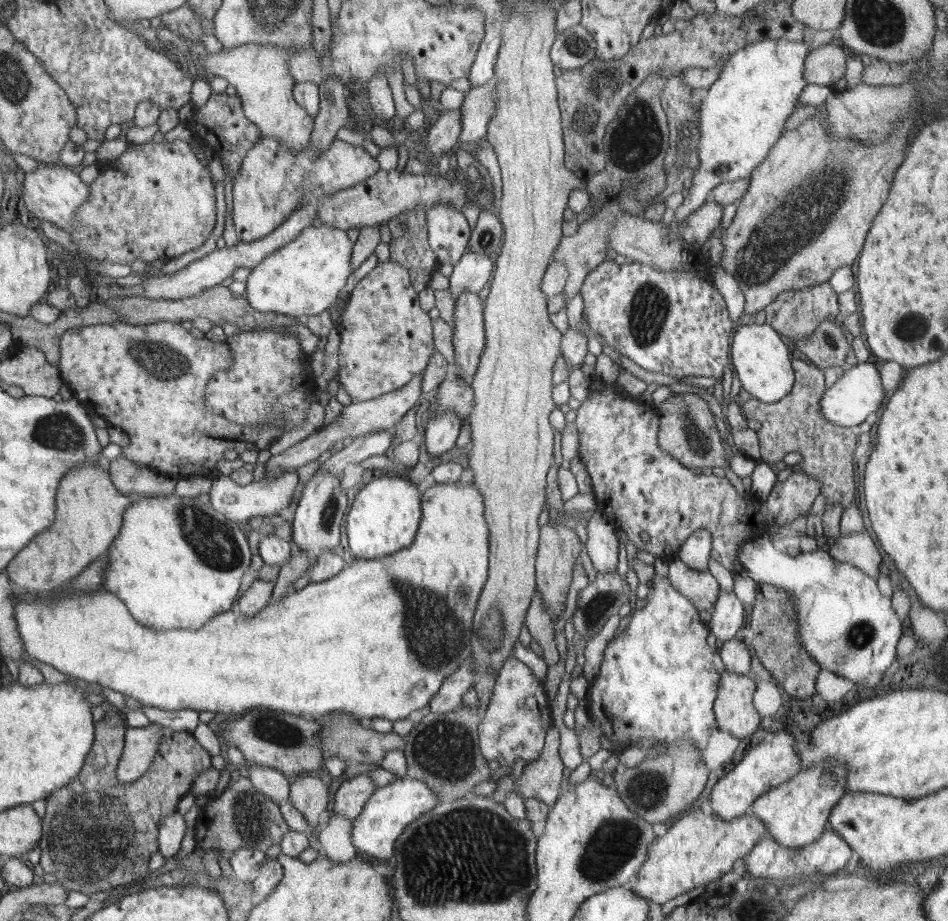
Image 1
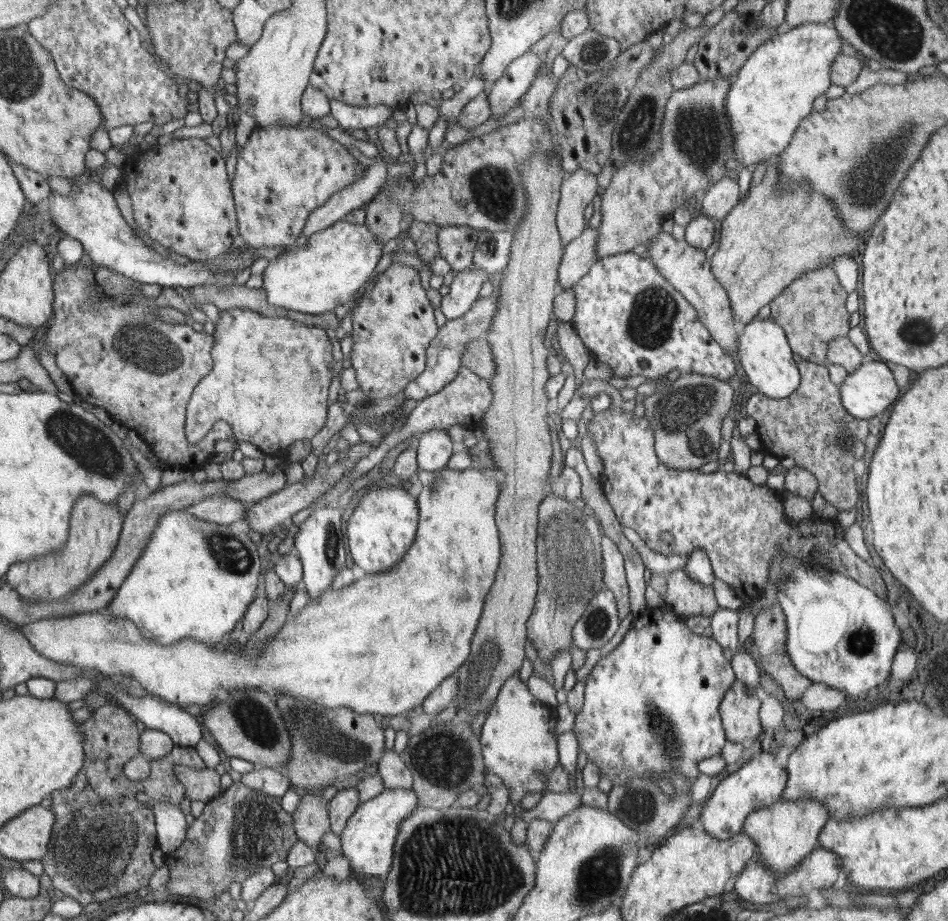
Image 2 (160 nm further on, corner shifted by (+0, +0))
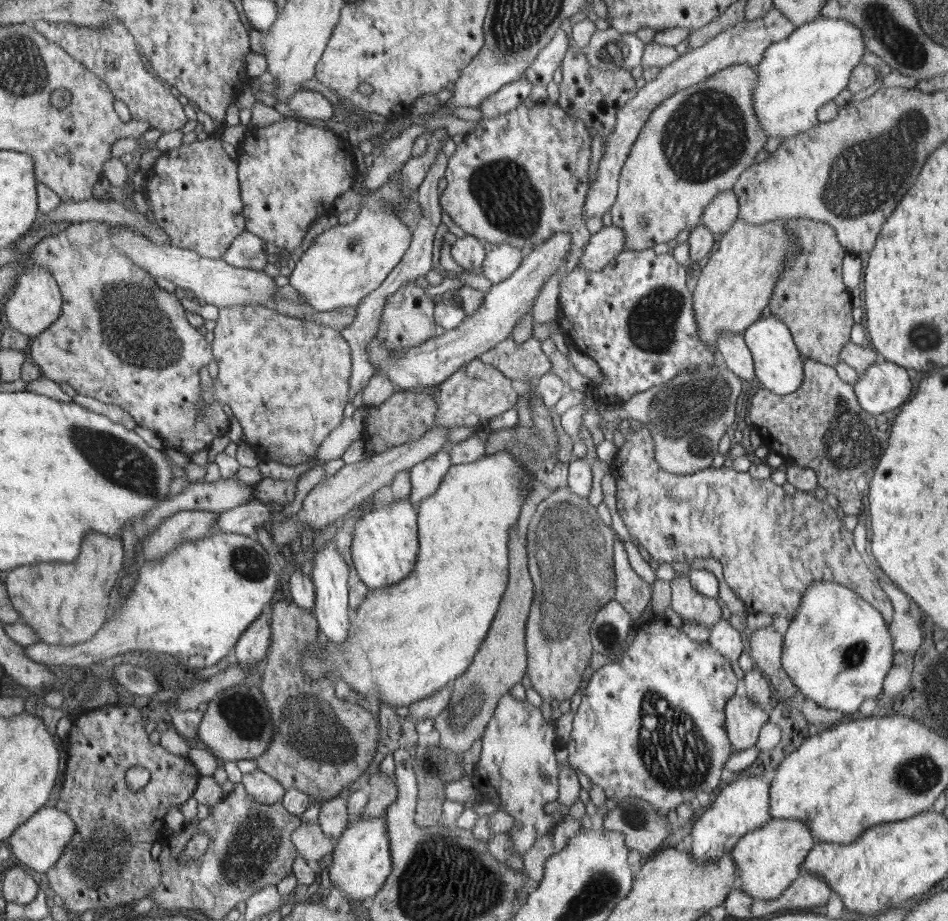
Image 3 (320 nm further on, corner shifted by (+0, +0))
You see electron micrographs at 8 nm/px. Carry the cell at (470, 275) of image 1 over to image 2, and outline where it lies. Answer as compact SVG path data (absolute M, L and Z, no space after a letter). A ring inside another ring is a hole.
M471 264L468 269L456 272L450 285L450 292L442 297L440 309L447 320L465 315L479 297L478 293L485 282L492 280L482 269Z

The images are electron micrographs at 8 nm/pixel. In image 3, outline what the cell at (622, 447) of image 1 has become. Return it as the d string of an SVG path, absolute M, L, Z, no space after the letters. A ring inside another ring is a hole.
M642 426L636 430L629 430L628 436L625 437L626 441L620 449L618 449L617 455L610 464L610 472L616 480L616 486L618 490L616 492L617 496L617 511L628 529L629 534L632 536L636 544L640 547L645 556L652 562L662 563L662 562L693 562L695 559L704 560L706 558L715 558L722 564L723 574L728 586L736 594L737 598L740 598L745 604L745 610L748 614L757 614L759 612L766 612L766 614L773 614L773 617L785 616L790 620L795 617L799 604L801 603L801 598L805 595L805 592L809 589L809 586L813 582L820 581L832 581L842 586L847 586L850 590L859 594L862 600L865 600L880 612L883 619L889 625L892 622L894 611L892 609L892 603L890 599L884 594L884 590L880 588L880 584L876 579L876 575L870 574L870 569L860 553L856 550L855 542L853 541L853 532L846 529L843 525L842 519L837 518L836 510L832 499L823 499L818 501L814 497L813 492L796 492L794 495L788 495L784 492L782 486L777 486L772 482L772 479L754 479L750 476L748 471L738 472L732 467L720 467L713 469L711 466L704 470L699 470L694 474L670 474L660 468L660 465L655 459L654 441L650 431L647 427ZM668 540L674 540L673 545L668 545Z

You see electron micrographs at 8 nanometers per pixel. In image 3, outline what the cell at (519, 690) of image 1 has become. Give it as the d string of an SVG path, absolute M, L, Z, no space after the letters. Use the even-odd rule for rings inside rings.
M509 691L498 702L496 711L481 738L482 754L477 763L476 774L480 782L486 786L485 800L503 805L503 811L514 818L514 826L508 830L507 836L510 836L511 850L522 853L522 856L532 848L538 837L552 834L558 824L552 814L546 814L544 811L545 804L554 802L559 797L560 764L556 760L556 751L560 745L554 732L555 727L554 722L546 723L538 707L532 706L528 700L516 700Z

